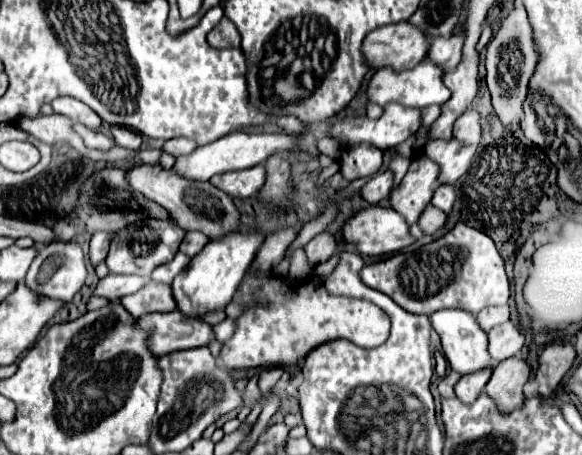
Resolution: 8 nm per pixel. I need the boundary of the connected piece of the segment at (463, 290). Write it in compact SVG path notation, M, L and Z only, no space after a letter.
M458 223L450 233L428 243L426 247L422 247L418 251L418 257L414 253L400 253L386 261L364 265L360 271L360 279L364 285L378 289L378 291L386 293L388 297L392 297L402 309L418 313L418 315L420 313L432 315L434 311L446 309L446 307L458 307L458 309L466 309L470 313L478 313L490 305L506 305L510 299L510 281L504 271L504 259L500 257L494 241L488 235L484 235L478 229L472 229L464 223Z

